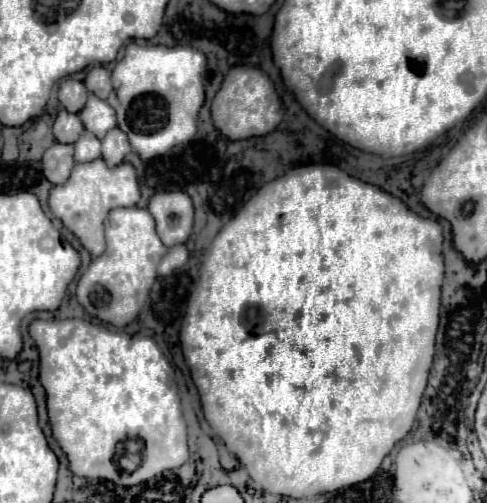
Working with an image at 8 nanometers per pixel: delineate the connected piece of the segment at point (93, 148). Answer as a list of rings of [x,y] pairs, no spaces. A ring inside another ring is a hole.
[[[84,131],[78,139],[78,143],[74,143],[74,161],[76,163],[86,163],[86,161],[94,161],[100,157],[100,141],[90,135],[88,131]]]

